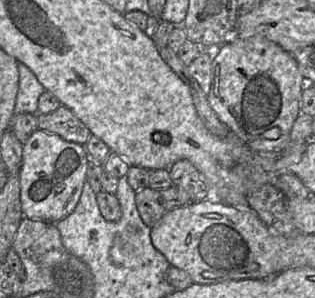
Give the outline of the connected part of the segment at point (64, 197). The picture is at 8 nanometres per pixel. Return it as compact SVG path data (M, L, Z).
M36 129L23 144L19 171L23 215L29 219L56 223L71 214L87 180L87 165L88 153L85 146Z

